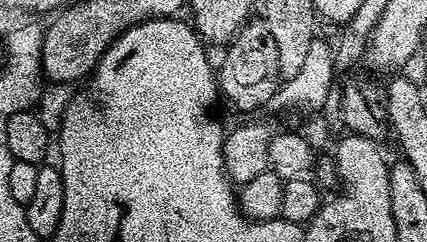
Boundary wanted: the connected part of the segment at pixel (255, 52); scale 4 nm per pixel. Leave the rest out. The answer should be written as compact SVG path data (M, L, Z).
M261 19L248 20L246 26L228 44L226 51L223 65L217 73L220 92L224 92L226 97L243 111L264 108L278 90L280 78L277 44L268 32L268 25Z

